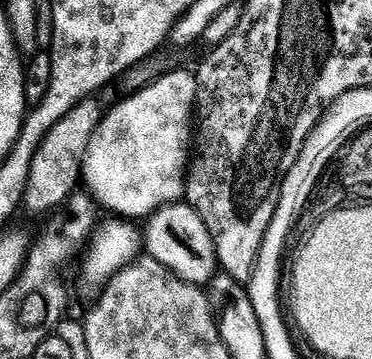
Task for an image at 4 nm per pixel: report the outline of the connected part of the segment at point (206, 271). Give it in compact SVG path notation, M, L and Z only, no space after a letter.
M186 202L168 204L167 207L160 208L154 216L150 217L146 224L146 255L161 262L161 266L165 266L170 272L177 274L189 284L207 286L216 279L217 261L213 238L205 226L205 222L201 222L197 210L193 210L190 204Z

